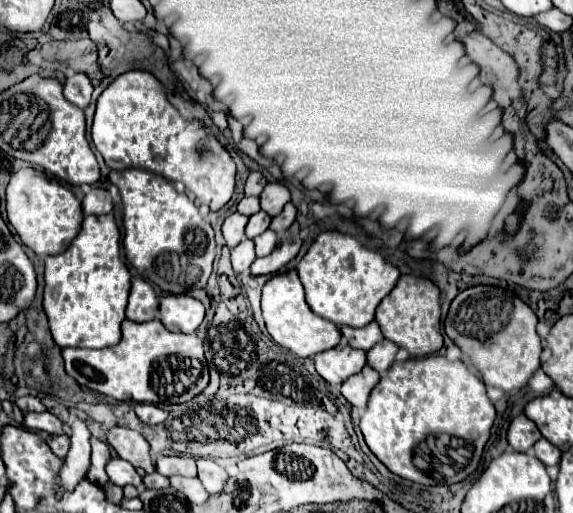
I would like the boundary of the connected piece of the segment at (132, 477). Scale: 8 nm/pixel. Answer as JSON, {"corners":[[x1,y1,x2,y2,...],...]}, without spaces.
{"corners":[[113,457,109,463,107,463,107,475,109,479,119,485,119,487,125,487,125,485,135,485,139,491,145,489,143,487,143,479,139,477,139,473,135,471,135,467,119,457]]}

